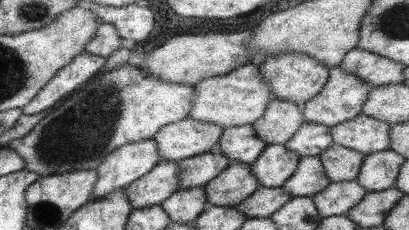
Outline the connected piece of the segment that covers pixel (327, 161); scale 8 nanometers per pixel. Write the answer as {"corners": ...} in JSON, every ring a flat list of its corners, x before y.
{"corners":[[332,143,318,157,325,177,331,183,338,183,356,180,364,154]]}

